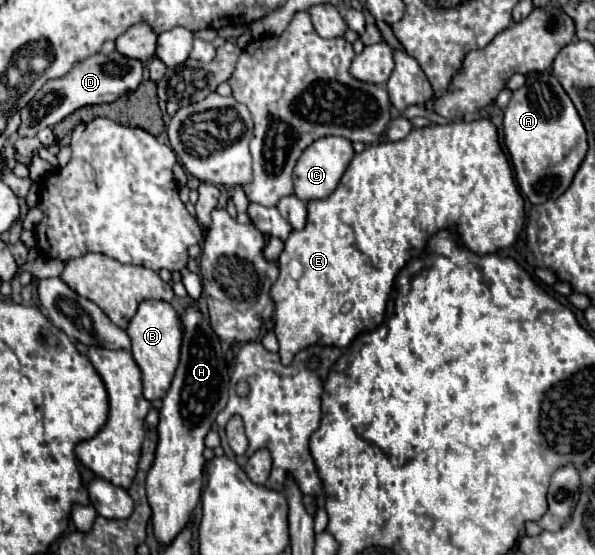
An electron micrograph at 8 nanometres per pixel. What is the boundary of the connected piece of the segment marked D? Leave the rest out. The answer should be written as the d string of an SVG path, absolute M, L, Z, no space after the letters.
M114 50L110 54L98 52L94 56L88 56L88 58L84 58L84 62L76 62L76 66L64 78L48 80L36 92L36 96L30 100L30 104L20 110L22 124L18 128L18 134L36 136L42 128L52 128L54 124L58 124L60 120L64 120L66 116L70 116L74 110L78 110L82 106L108 104L108 102L122 98L124 94L136 90L140 86L140 82L142 82L142 62L140 60L128 58L128 56L120 54L118 50Z

